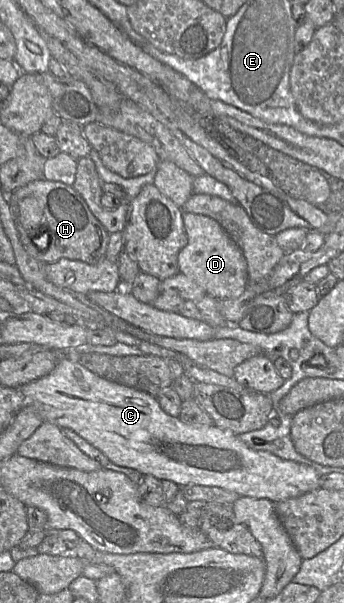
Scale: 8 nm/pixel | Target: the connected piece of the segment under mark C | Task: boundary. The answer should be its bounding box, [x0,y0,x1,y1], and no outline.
[19,356,320,503]

